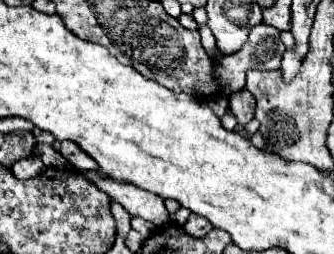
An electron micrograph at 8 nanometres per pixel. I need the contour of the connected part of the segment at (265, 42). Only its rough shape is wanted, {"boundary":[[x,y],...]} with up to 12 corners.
{"boundary":[[253,26],[235,54],[215,64],[223,92],[245,88],[245,72],[277,70],[285,52],[279,30]]}

